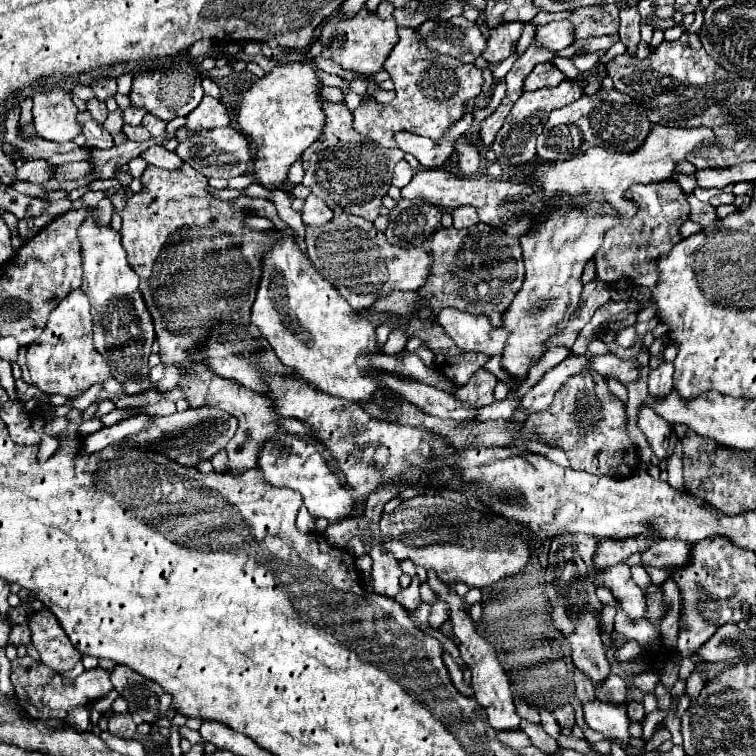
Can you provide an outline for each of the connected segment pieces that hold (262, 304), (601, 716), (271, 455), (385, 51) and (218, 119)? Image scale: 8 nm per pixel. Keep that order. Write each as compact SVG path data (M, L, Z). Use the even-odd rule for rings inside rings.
M276 228L266 232L280 234L280 238L262 256L262 278L250 320L270 342L280 362L294 368L308 384L322 392L330 392L330 396L354 402L374 398L376 390L392 396L390 390L362 374L364 366L360 364L366 354L382 352L376 344L374 324L356 312L340 292L324 280L310 258L298 248L294 236Z
M600 700L586 702L584 718L592 730L602 732L608 740L614 740L620 746L628 746L630 740L628 704L610 704Z
M276 434L262 448L258 466L264 470L266 482L274 486L286 486L302 494L308 512L314 518L326 518L328 522L348 518L354 510L352 490L342 484L340 476L328 468L328 462L320 456L316 446L310 446L294 434Z
M362 8L354 18L348 18L348 20L332 22L332 18L330 18L324 24L320 38L324 42L322 56L334 60L344 70L356 72L356 78L364 80L368 84L368 88L380 88L380 84L376 80L372 80L372 76L382 70L386 58L390 56L390 52L394 50L394 46L398 42L394 20L380 20L376 14L368 14L366 8Z
M204 96L202 102L186 118L186 128L194 132L200 128L210 130L210 128L220 128L228 124L230 124L230 118L226 114L226 108L222 106L220 100L212 96Z

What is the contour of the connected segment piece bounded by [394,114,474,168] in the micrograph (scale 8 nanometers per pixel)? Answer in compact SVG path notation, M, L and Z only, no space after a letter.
M464 114L458 122L454 122L446 130L446 134L440 140L422 138L422 136L416 136L410 132L398 132L398 134L394 134L394 140L400 150L416 156L420 160L422 168L434 168L434 166L440 166L454 152L454 144L458 140L458 136L468 132L472 122L474 122L472 114Z

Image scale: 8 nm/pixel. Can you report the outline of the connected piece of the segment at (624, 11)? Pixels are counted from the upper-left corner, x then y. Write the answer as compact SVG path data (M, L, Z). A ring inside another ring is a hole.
M626 2L620 6L620 42L626 46L626 52L630 56L636 56L636 46L640 42L640 16L636 12L636 6L626 6Z

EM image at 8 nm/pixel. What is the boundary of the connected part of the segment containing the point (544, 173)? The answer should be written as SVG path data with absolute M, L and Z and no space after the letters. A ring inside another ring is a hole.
M652 124L644 144L634 152L606 152L594 146L570 160L532 164L532 174L526 174L522 182L530 184L536 192L542 192L548 202L556 198L562 200L562 204L556 204L556 208L550 206L548 214L544 216L546 220L532 224L532 230L520 238L526 276L520 292L502 318L502 326L510 330L502 366L510 374L524 380L528 368L544 354L542 342L562 328L562 324L566 324L570 318L570 312L576 310L582 294L582 270L586 262L596 254L598 246L602 246L604 234L610 228L626 224L638 212L638 204L624 196L628 188L632 184L672 178L678 162L686 162L688 156L696 156L702 146L714 146L716 142L714 132L704 126L668 128L662 124ZM606 204L616 210L616 216L604 214ZM534 306L538 306L540 312L526 314Z

